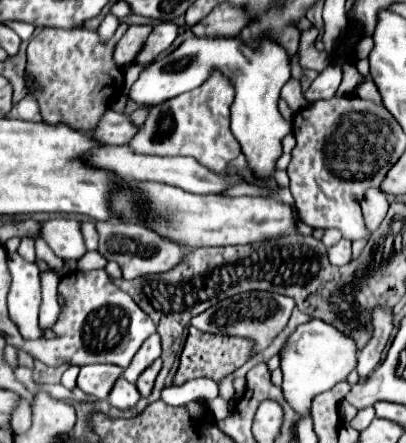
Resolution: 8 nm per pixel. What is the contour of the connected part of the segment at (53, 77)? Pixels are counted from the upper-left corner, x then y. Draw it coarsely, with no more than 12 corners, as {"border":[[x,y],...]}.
{"border":[[83,28],[27,46],[31,94],[49,124],[93,132],[121,96],[113,60]]}

